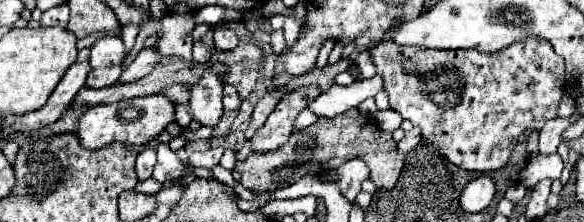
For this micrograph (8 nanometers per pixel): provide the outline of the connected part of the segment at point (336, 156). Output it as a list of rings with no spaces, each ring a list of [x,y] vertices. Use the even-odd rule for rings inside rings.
[[[349,109],[337,117],[319,117],[307,129],[291,133],[289,141],[277,151],[251,153],[245,161],[235,163],[235,171],[241,177],[241,185],[249,191],[275,191],[289,187],[305,175],[321,175],[331,169],[337,169],[349,159],[361,159],[367,163],[371,175],[369,179],[377,189],[391,189],[403,169],[405,155],[399,153],[397,143],[391,139],[391,133],[381,131],[373,119],[359,113],[359,109]]]

